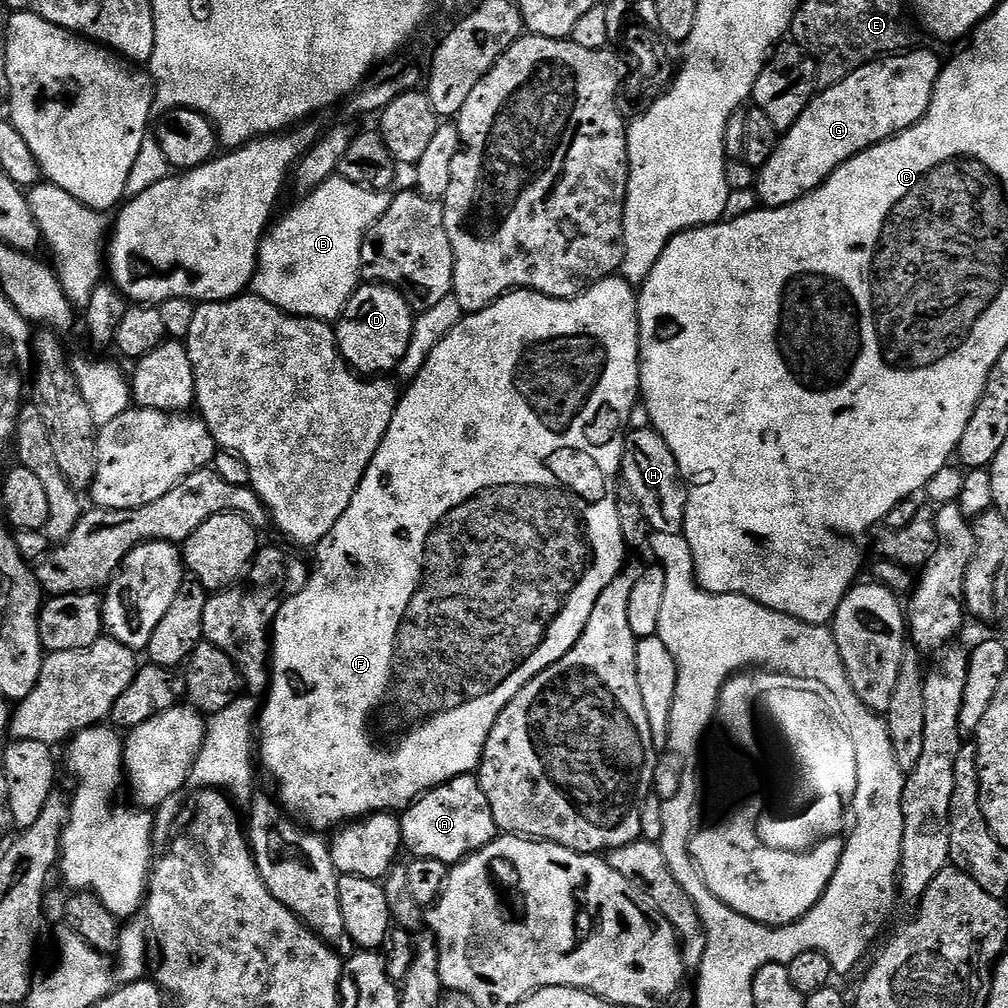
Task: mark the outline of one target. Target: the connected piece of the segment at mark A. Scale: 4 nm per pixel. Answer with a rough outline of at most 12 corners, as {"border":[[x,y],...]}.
{"border":[[479,779],[431,788],[400,816],[404,848],[449,866],[498,829]]}

